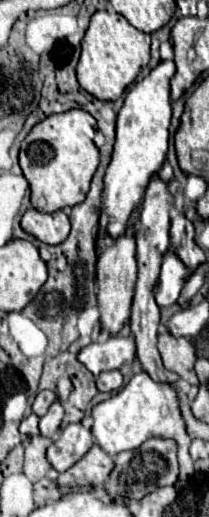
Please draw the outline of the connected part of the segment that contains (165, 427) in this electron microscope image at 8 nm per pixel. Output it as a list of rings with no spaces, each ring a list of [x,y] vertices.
[[[145,371],[135,373],[125,385],[125,389],[117,391],[113,397],[93,407],[93,421],[95,423],[91,427],[91,433],[95,437],[95,443],[101,445],[101,449],[109,455],[117,455],[127,449],[137,449],[143,441],[147,441],[153,435],[175,439],[179,443],[181,455],[181,479],[187,481],[193,475],[193,459],[187,451],[191,441],[185,433],[185,421],[181,417],[179,397],[173,383],[157,383]]]

